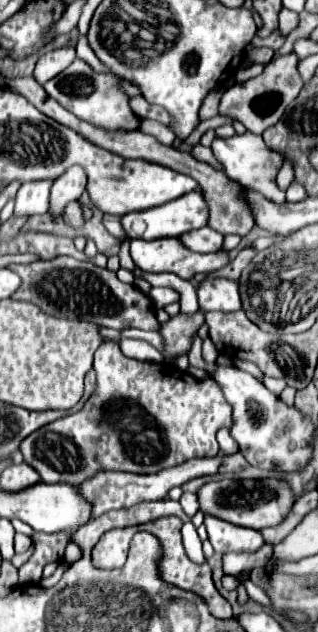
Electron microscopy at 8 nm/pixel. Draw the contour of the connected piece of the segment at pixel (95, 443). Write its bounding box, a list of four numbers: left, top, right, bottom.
[20,341,232,485]

